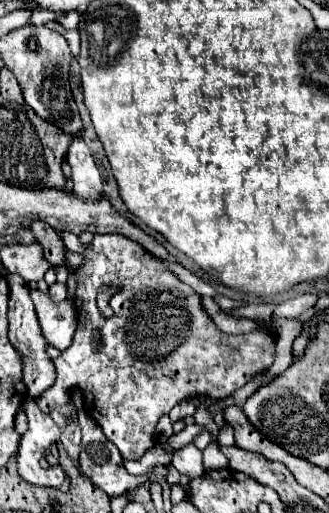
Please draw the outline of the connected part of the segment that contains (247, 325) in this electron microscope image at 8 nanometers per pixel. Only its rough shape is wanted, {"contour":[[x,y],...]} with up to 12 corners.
{"contour":[[201,296],[204,311],[225,334],[268,331],[251,319],[236,318],[218,308],[212,297]]}

